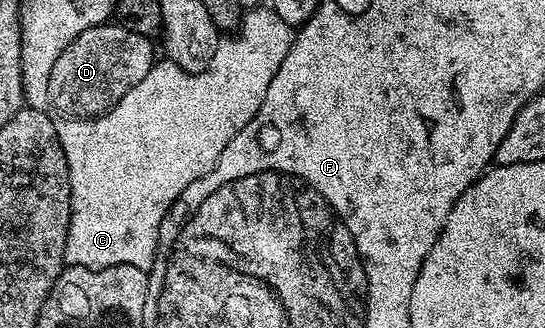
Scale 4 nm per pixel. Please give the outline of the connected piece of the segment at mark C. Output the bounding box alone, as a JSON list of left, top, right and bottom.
[55,32,266,270]

